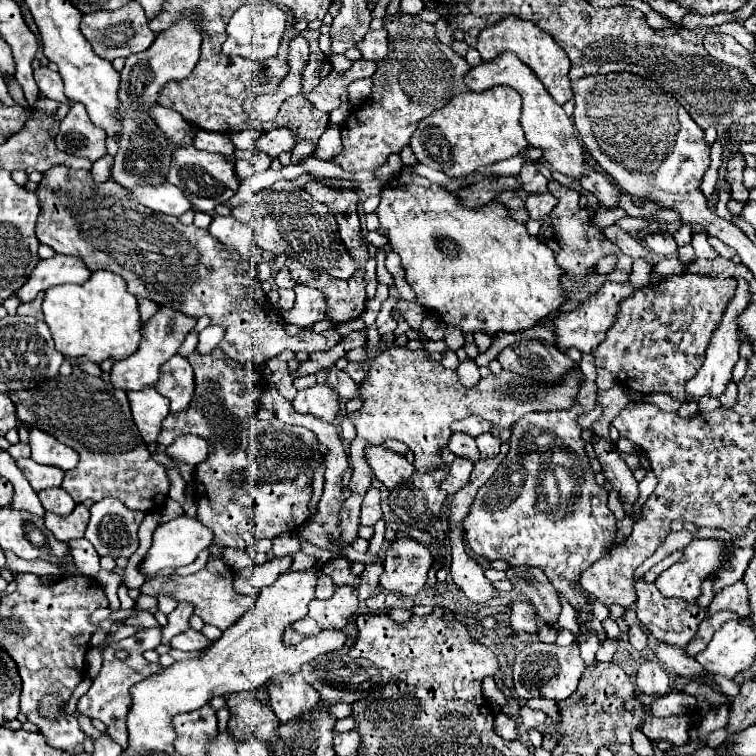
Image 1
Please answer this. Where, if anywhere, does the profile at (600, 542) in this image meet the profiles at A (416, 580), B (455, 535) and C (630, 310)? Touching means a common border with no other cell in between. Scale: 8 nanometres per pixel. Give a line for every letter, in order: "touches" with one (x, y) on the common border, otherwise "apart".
A: apart
B: touches (463, 536)
C: touches (593, 360)

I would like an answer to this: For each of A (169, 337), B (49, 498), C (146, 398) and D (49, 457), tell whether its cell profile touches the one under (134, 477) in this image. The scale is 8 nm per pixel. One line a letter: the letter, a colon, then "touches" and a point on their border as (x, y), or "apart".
A: touches (116, 387)
B: touches (69, 495)
C: touches (134, 420)
D: touches (62, 443)

